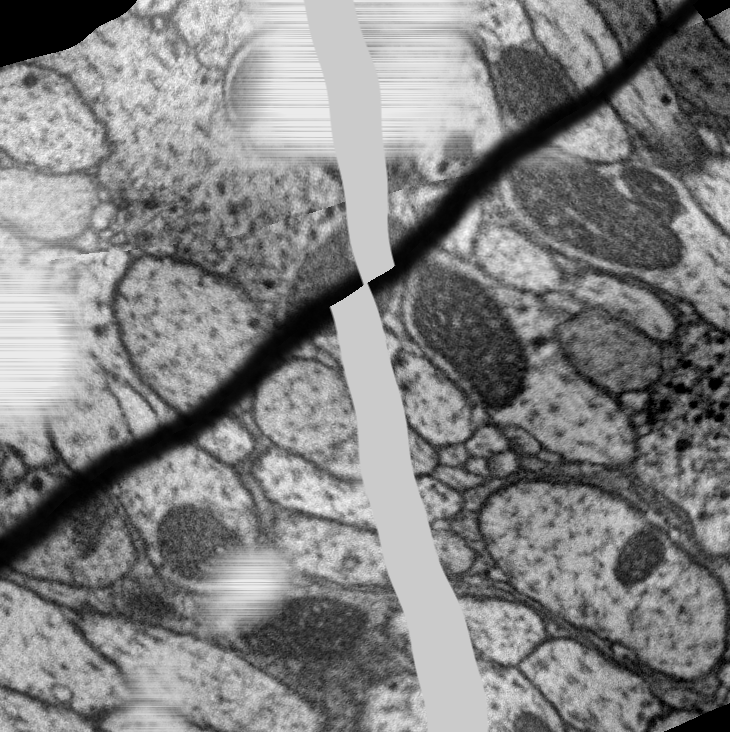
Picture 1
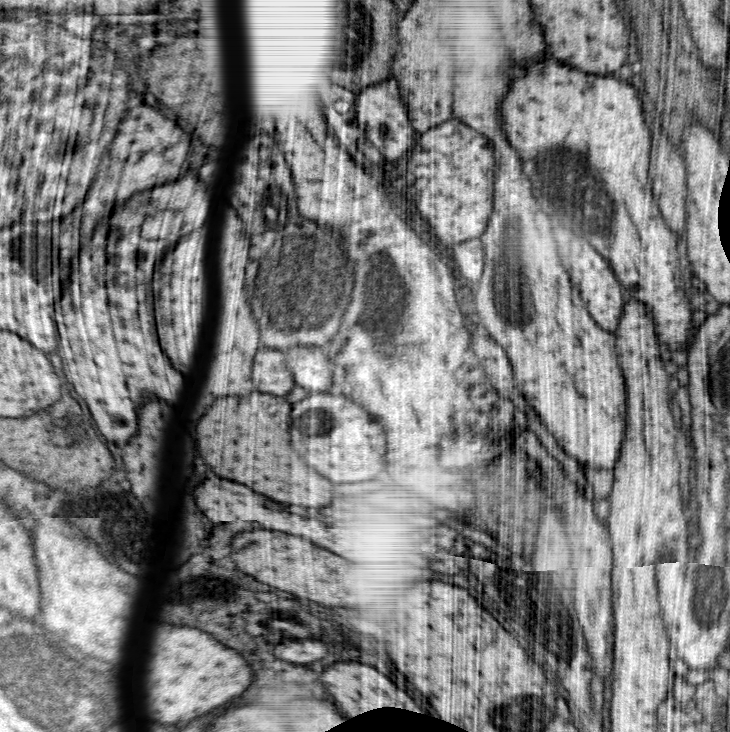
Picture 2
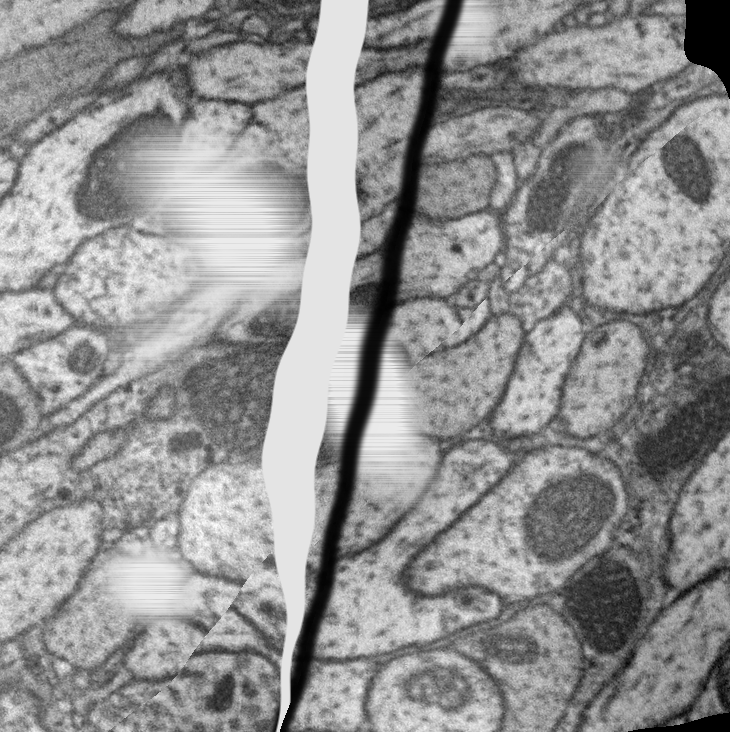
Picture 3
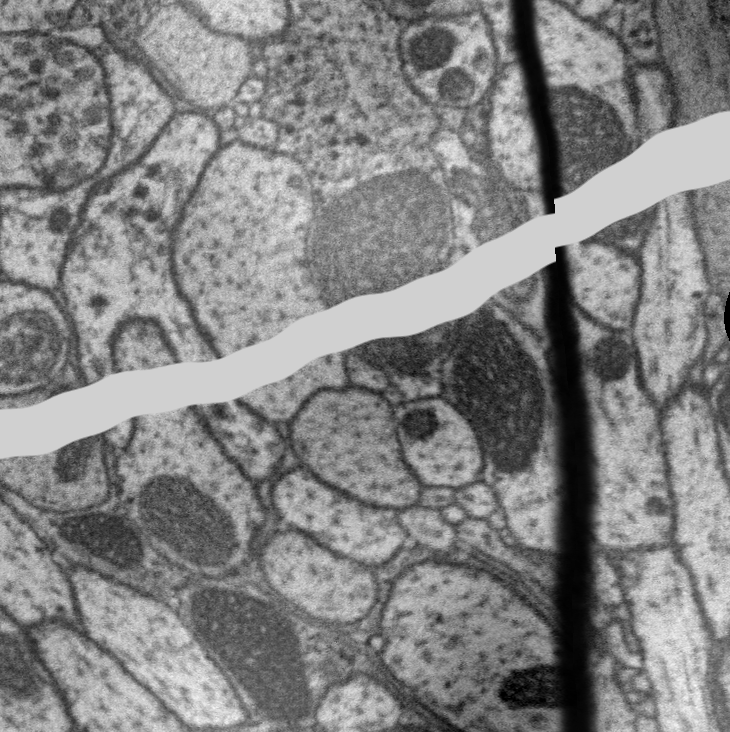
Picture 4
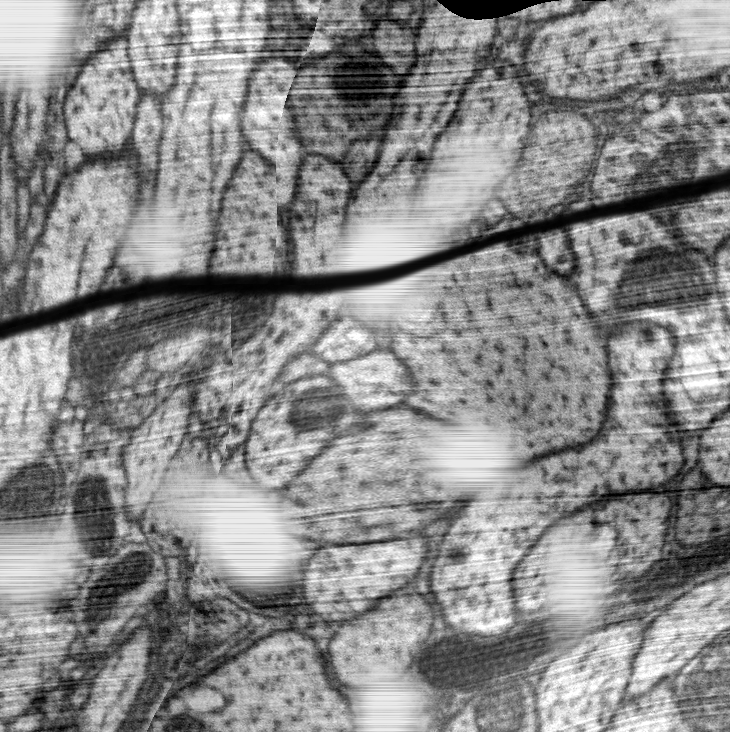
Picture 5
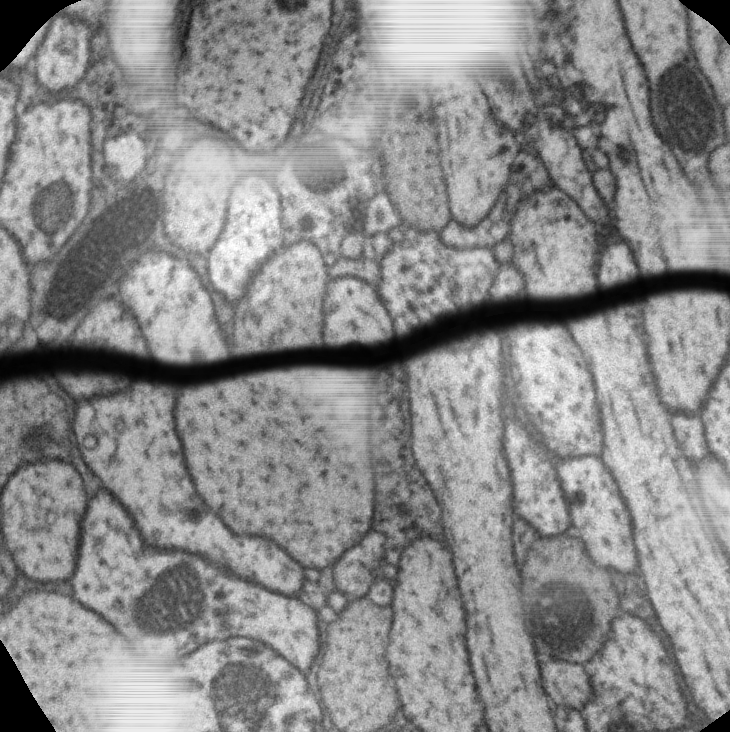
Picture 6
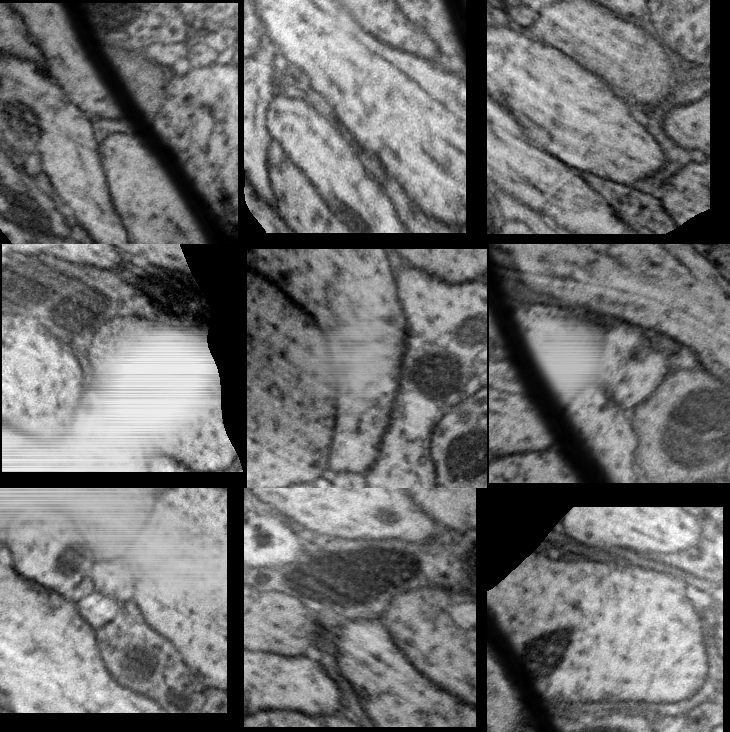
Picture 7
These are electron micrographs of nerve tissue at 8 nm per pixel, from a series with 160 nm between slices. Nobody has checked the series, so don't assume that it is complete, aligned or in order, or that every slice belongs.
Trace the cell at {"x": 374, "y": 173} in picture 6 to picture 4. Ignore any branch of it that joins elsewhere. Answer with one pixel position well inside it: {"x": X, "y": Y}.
{"x": 424, "y": 522}

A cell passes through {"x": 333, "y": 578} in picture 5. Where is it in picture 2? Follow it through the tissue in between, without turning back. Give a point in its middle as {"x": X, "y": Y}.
{"x": 232, "y": 505}

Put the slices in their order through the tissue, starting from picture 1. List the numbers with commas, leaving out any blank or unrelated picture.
1, 4, 3, 2, 7, 6, 5

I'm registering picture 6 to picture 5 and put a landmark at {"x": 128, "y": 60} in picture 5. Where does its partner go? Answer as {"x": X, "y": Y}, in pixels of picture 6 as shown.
{"x": 723, "y": 451}

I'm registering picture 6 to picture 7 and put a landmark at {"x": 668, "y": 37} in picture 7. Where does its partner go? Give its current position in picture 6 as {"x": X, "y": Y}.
{"x": 318, "y": 717}

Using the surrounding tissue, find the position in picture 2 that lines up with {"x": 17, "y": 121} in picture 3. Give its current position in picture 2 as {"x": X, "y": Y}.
{"x": 649, "y": 50}

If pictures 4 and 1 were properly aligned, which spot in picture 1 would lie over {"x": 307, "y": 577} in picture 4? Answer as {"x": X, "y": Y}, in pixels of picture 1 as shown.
{"x": 355, "y": 564}

